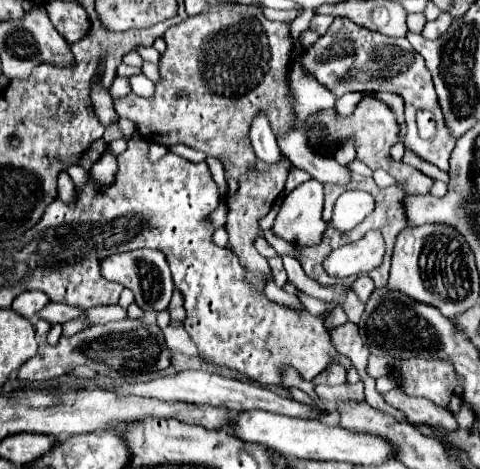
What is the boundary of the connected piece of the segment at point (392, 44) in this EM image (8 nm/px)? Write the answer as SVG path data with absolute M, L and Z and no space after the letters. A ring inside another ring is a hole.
M337 17L333 25L327 29L323 37L319 37L313 45L309 45L303 51L301 57L301 67L315 77L323 87L331 89L337 97L343 97L349 91L367 91L367 93L377 93L377 91L389 91L397 93L405 101L405 119L407 119L407 137L405 137L405 147L415 151L419 157L425 161L437 165L439 169L447 171L449 169L449 157L451 151L457 143L457 137L447 129L445 117L439 107L439 99L435 95L435 88L429 69L425 67L423 57L409 45L407 39L393 39L385 37L381 33L369 31L347 17ZM417 109L429 109L435 113L437 119L437 137L435 141L425 141L417 133L417 123L415 123L415 113Z

